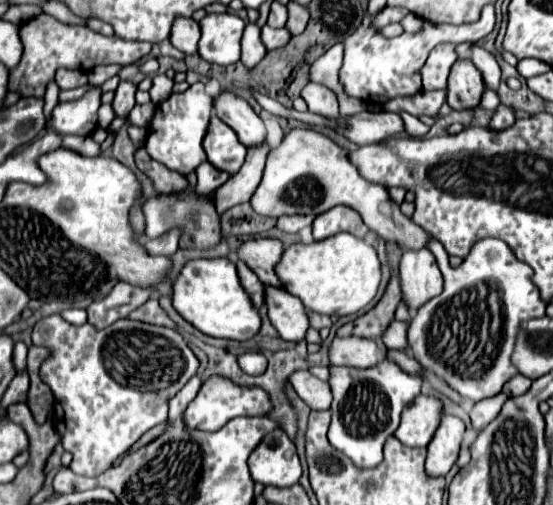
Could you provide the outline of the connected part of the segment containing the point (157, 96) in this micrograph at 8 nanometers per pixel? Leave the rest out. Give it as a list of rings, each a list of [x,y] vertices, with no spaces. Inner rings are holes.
[[[164,73],[154,75],[154,85],[152,85],[152,89],[150,89],[152,103],[158,105],[158,103],[166,101],[166,99],[170,97],[170,93],[172,93],[172,85],[174,85],[174,79],[172,79],[172,77],[168,77],[168,75],[164,75]]]

